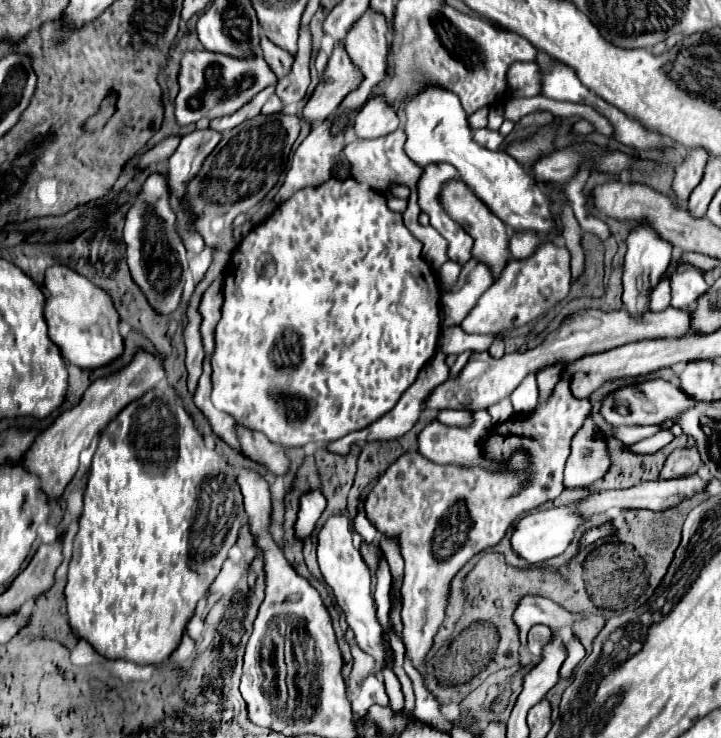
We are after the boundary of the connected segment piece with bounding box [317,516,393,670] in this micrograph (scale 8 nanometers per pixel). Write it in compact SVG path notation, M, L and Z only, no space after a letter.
M345 516L329 518L323 524L323 528L319 530L319 534L317 534L317 560L319 560L319 568L321 568L325 582L331 586L339 608L347 616L347 624L355 632L355 640L357 640L359 648L363 652L371 654L377 660L377 668L381 670L385 658L389 658L393 662L393 650L389 650L383 644L383 636L381 636L383 628L377 622L375 600L371 596L371 574L369 574L369 568L367 568L363 556L359 554L359 550L351 542L351 528L349 528L349 522Z

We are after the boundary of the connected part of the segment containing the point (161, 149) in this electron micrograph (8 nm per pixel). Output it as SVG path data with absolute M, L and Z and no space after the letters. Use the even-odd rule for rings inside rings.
M169 136L169 138L165 138L165 140L161 140L153 150L149 150L147 154L143 154L143 156L141 156L139 166L141 166L141 168L145 168L145 166L147 166L147 164L151 164L151 162L167 160L167 158L175 152L177 144L179 144L179 138L177 138L177 136Z

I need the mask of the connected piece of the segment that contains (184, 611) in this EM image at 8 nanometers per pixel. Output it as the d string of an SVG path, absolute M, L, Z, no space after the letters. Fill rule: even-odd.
M173 388L161 398L157 392L145 394L129 404L101 434L65 586L69 624L77 638L87 640L105 660L125 660L137 666L159 666L177 650L197 602L217 578L229 548L237 542L237 532L245 518L235 468L221 462L217 450L205 448L203 436L197 432L191 416L177 422L177 416L183 416L185 408L177 406L171 396L177 396ZM131 426L133 444L129 444ZM173 452L177 452L175 460Z

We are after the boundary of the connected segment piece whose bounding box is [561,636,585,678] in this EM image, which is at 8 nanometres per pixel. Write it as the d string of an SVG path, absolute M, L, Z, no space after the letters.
M571 636L571 638L567 640L567 644L565 644L565 648L567 648L567 660L565 660L563 666L561 666L561 678L569 678L571 672L573 672L573 668L575 668L575 666L581 662L581 658L585 656L585 650L583 650L581 642L577 640L577 636Z

